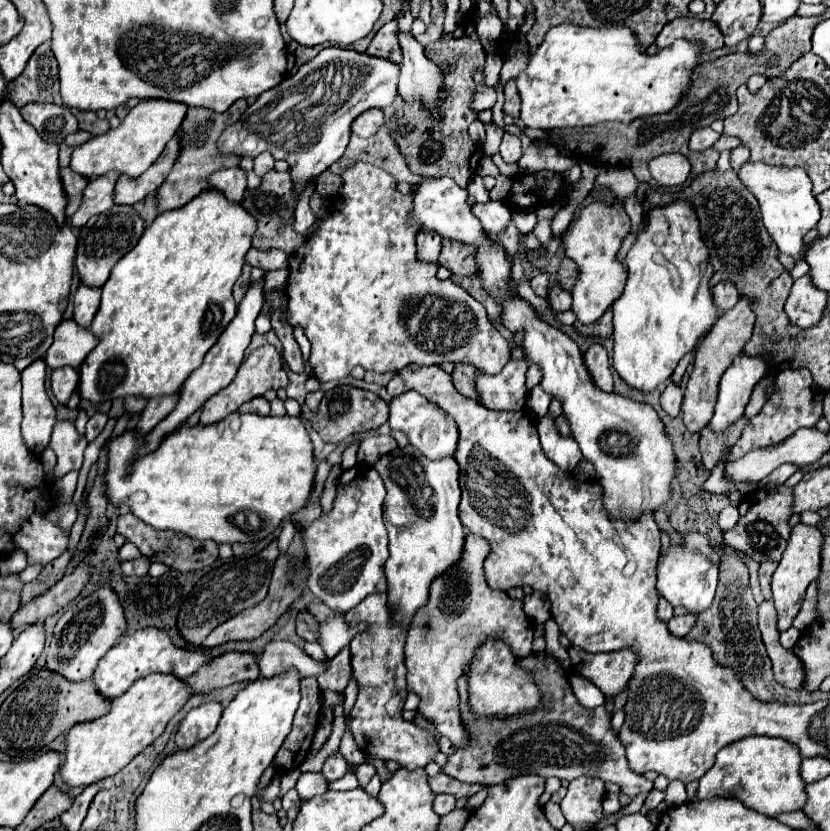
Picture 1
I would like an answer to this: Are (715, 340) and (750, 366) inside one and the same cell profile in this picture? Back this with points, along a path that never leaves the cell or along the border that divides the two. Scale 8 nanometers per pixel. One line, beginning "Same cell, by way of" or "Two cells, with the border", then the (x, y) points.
Two cells, with the border (709, 426), (715, 411), (720, 379), (725, 371), (731, 367), (733, 360), (743, 352)

